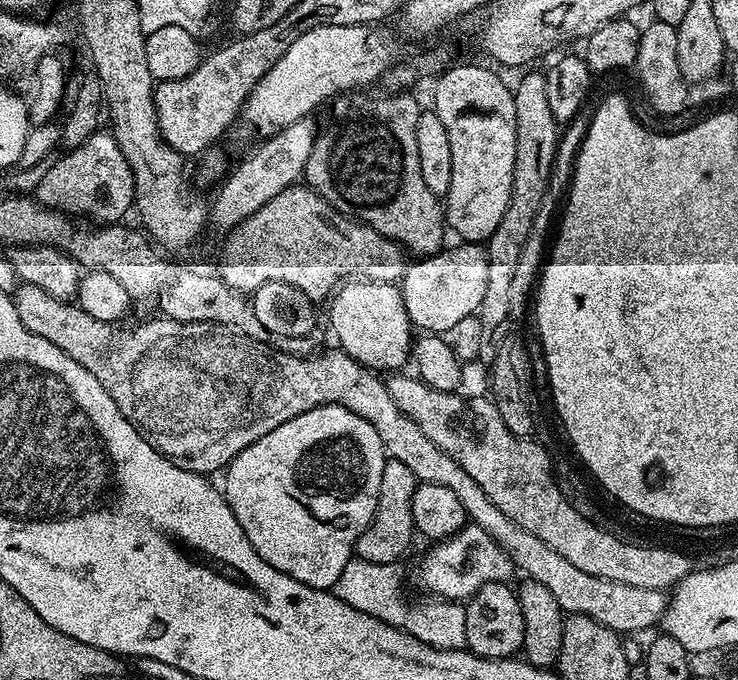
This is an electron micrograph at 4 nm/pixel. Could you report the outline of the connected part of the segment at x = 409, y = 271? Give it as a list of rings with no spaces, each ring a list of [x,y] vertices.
[[[460,242],[457,248],[445,247],[434,256],[409,263],[402,281],[404,305],[417,329],[428,334],[443,334],[462,318],[475,316],[486,294],[488,254],[479,243]]]

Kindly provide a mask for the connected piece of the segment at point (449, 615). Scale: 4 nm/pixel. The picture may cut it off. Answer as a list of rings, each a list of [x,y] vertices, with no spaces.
[[[359,558],[346,562],[342,574],[338,574],[338,582],[331,592],[346,606],[354,606],[354,610],[362,610],[362,614],[370,614],[390,626],[400,628],[406,634],[418,638],[432,648],[442,650],[463,649],[466,645],[466,614],[464,604],[460,602],[434,602],[438,604],[420,604],[411,608],[400,597],[400,572],[396,564],[375,564]]]

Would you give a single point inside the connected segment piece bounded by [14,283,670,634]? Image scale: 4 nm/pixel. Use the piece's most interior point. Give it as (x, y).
(200, 392)

